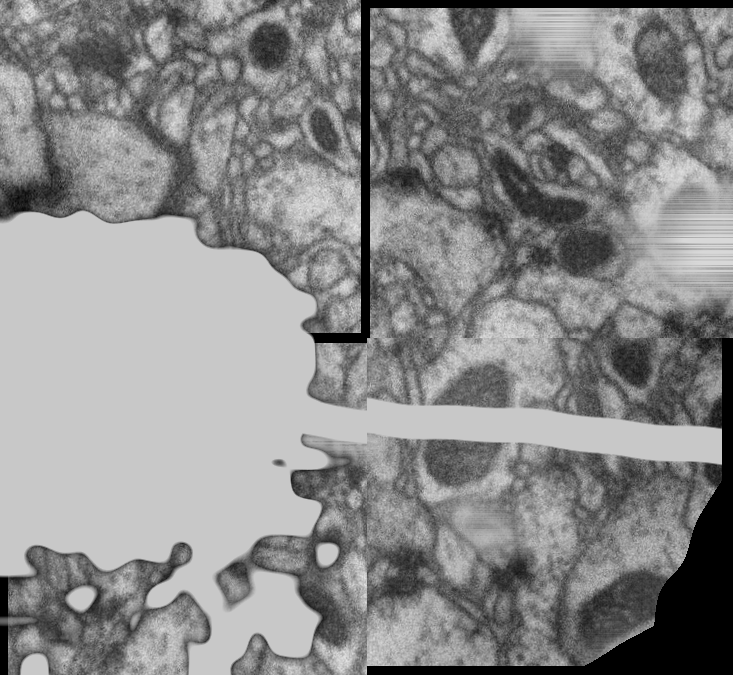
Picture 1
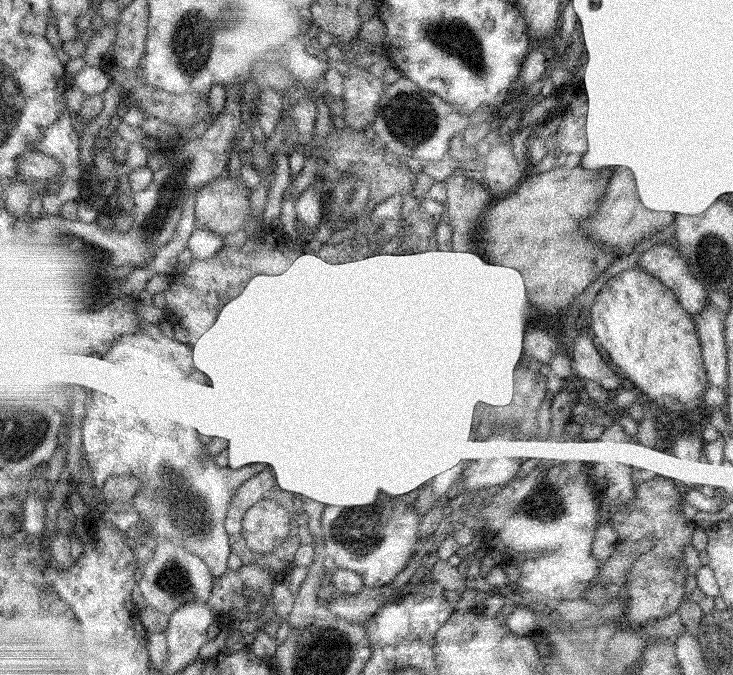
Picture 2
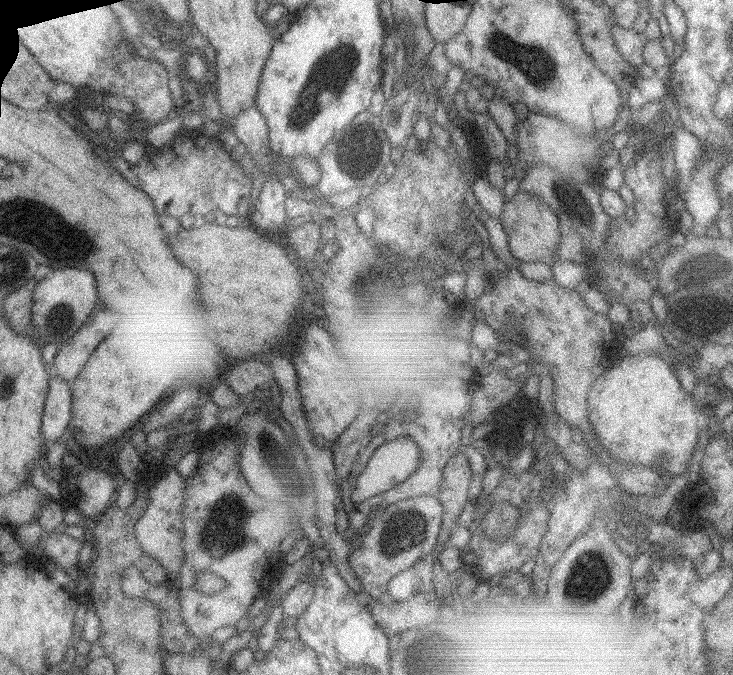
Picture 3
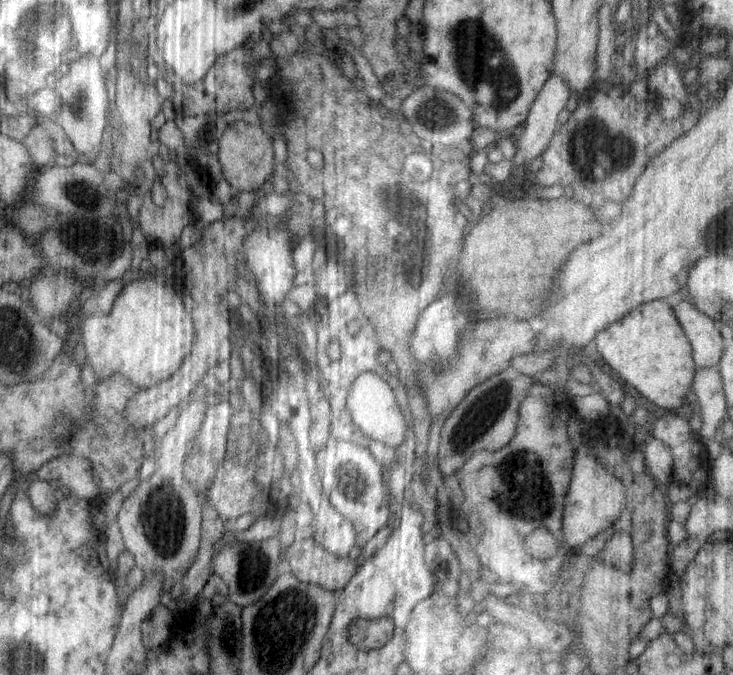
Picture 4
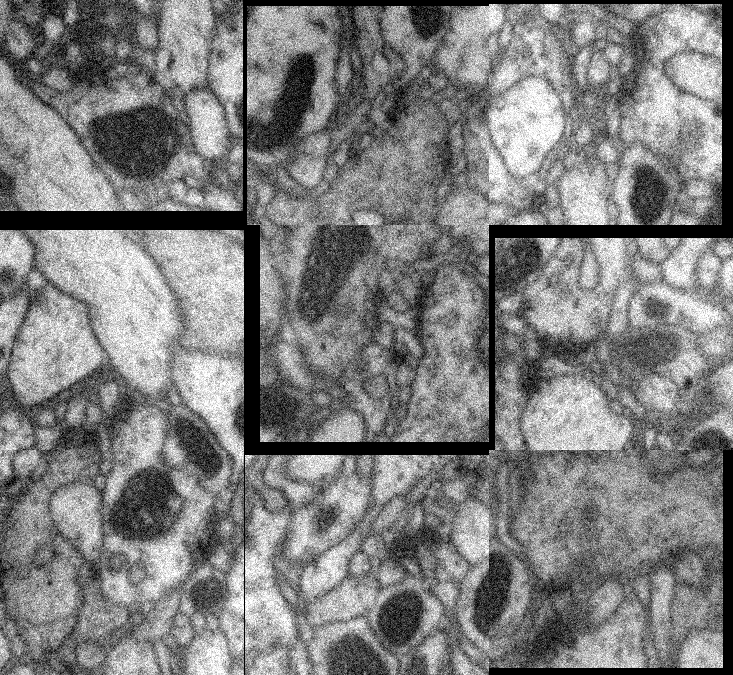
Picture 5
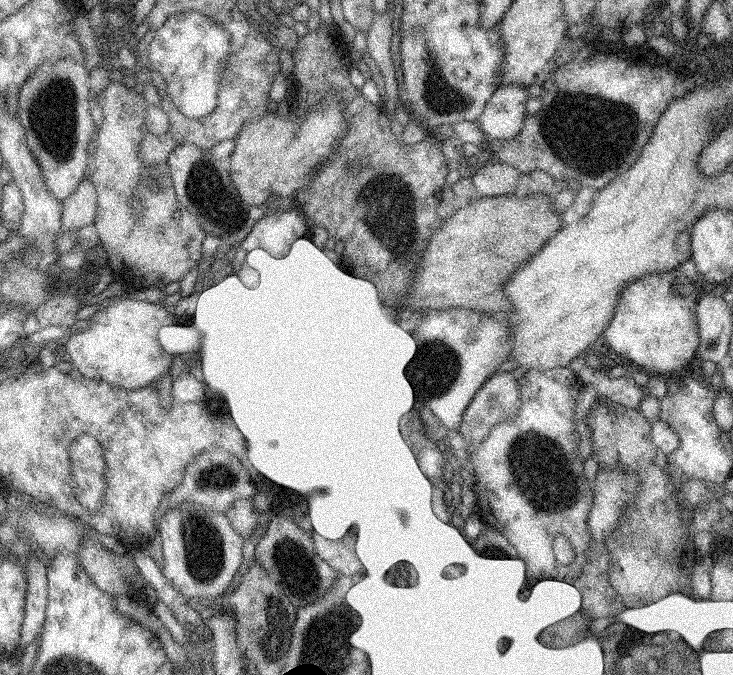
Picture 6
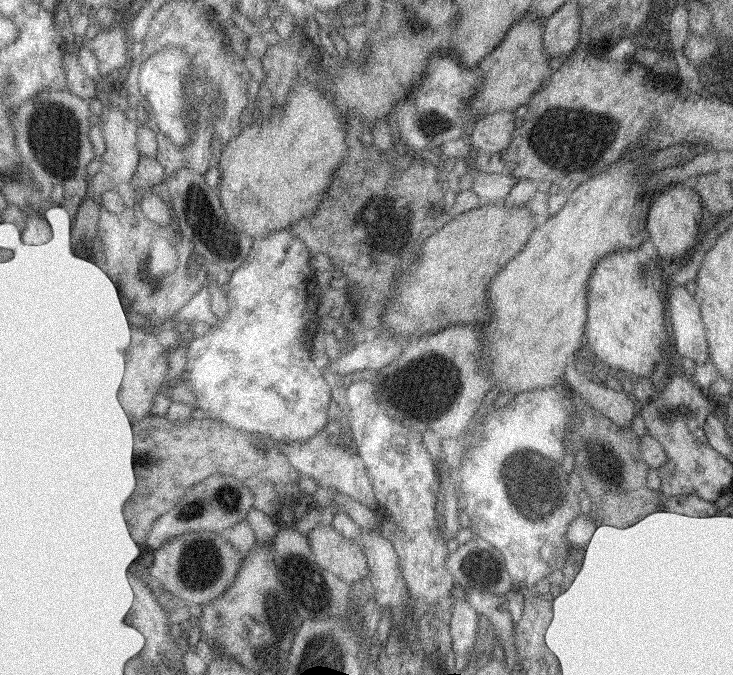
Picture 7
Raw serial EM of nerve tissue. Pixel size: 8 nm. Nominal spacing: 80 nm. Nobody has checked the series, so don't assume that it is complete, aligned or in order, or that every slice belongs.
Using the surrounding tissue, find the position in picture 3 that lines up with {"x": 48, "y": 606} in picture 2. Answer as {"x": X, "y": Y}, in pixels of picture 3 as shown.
{"x": 722, "y": 605}

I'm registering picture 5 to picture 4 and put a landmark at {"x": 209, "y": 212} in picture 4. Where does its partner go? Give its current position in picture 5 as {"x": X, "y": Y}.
{"x": 507, "y": 300}

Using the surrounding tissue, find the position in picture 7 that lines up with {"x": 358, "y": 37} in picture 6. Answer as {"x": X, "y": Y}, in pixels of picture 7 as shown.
{"x": 339, "y": 53}

